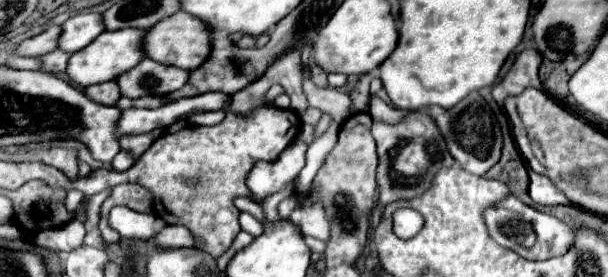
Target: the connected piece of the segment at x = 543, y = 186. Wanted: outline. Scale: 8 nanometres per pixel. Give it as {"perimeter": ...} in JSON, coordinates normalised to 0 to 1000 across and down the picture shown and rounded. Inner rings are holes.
{"perimeter":[[[872,617],[872,711],[885,740],[934,740],[934,711],[895,632]]]}

